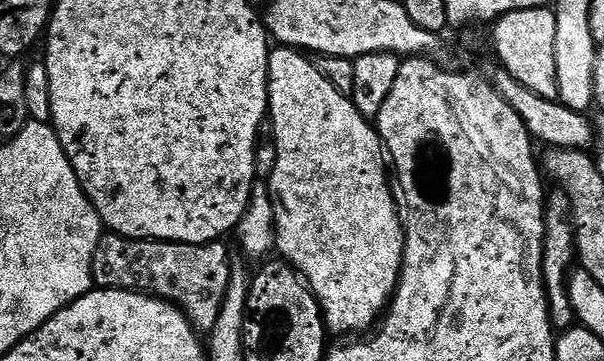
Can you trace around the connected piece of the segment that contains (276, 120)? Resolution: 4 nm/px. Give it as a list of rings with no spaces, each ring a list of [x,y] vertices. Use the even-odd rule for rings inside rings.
[[[282,45],[276,46],[274,50],[270,52],[267,56],[267,93],[269,96],[269,127],[271,127],[275,132],[273,132],[273,138],[275,141],[275,158],[269,167],[269,180],[271,179],[271,187],[269,186],[269,194],[271,196],[271,204],[273,205],[273,213],[275,214],[275,241],[274,246],[279,247],[278,254],[282,258],[286,259],[287,262],[295,266],[295,270],[303,276],[304,281],[307,282],[308,287],[311,288],[312,293],[315,295],[315,300],[319,302],[319,308],[323,311],[323,321],[328,330],[328,332],[334,333],[335,331],[339,335],[347,335],[350,331],[363,331],[366,327],[374,328],[376,324],[380,322],[381,316],[386,312],[389,306],[389,300],[392,295],[395,294],[395,286],[399,283],[399,270],[403,268],[403,236],[405,234],[405,219],[401,214],[400,204],[397,202],[396,192],[393,190],[391,192],[391,187],[387,184],[387,175],[389,179],[389,163],[385,158],[385,148],[382,139],[379,138],[379,132],[374,126],[365,118],[365,116],[360,113],[356,107],[351,104],[350,98],[341,94],[341,92],[333,86],[333,84],[328,81],[328,79],[323,76],[317,68],[315,68],[314,62],[302,50],[296,49],[294,47],[284,47]]]

